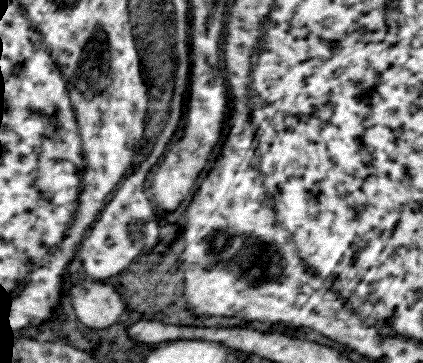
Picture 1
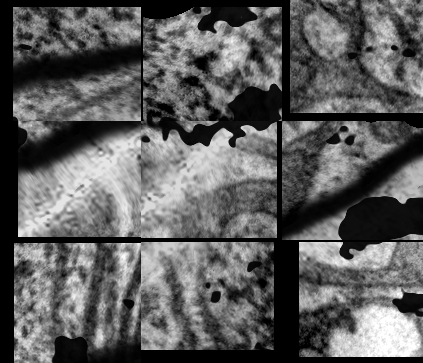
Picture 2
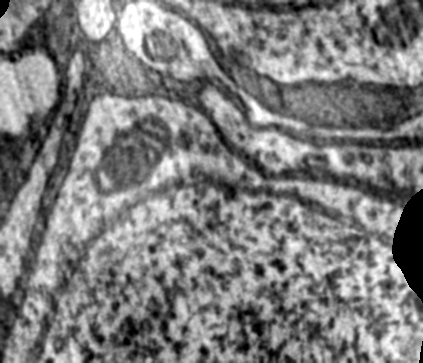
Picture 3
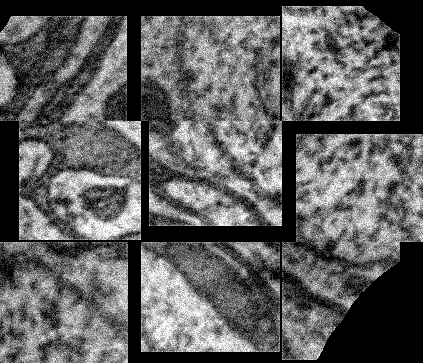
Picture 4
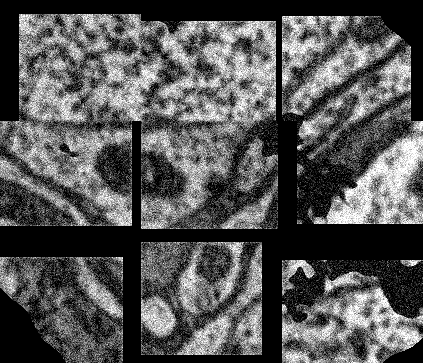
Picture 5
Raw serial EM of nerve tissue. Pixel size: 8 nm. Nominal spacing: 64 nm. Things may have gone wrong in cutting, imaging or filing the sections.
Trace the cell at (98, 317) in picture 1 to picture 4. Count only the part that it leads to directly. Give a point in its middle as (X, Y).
(25, 161)

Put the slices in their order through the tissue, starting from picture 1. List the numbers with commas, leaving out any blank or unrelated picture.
1, 2, 3, 4, 5

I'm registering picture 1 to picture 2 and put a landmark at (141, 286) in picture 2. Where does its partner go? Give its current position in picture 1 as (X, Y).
(139, 208)

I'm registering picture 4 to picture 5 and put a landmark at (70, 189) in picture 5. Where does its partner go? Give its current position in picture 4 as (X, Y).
(101, 59)

